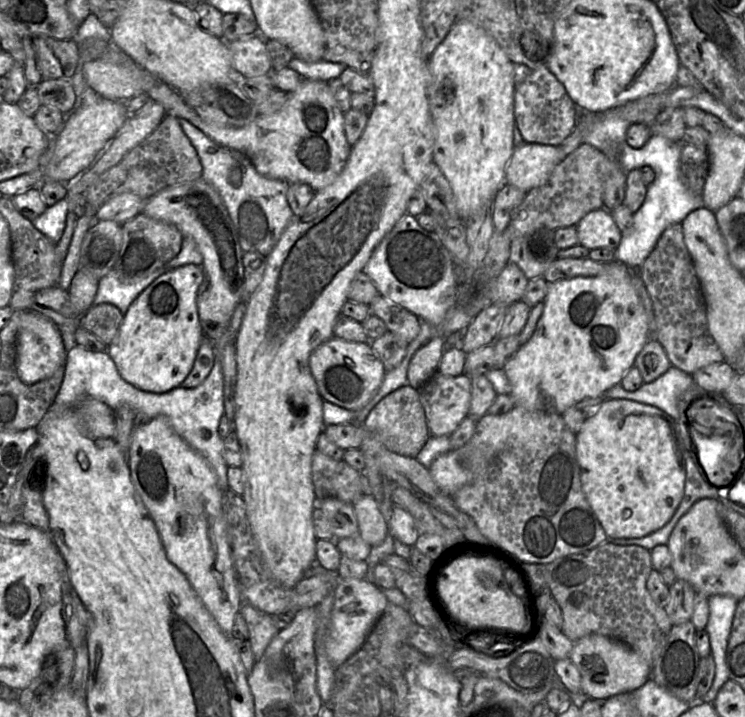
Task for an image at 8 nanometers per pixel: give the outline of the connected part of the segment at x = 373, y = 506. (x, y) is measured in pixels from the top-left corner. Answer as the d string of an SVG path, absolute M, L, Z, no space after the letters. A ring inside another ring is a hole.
M363 494L354 503L359 534L369 545L376 546L384 541L389 526L384 520L373 495Z

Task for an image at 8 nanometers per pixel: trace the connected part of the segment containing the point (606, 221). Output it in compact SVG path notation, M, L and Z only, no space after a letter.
M605 208L585 215L576 225L579 245L595 248L617 249L622 240L622 231L617 227L610 211Z

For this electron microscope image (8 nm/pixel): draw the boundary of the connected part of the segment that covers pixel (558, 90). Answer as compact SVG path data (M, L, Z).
M547 66L532 69L528 77L516 87L515 122L525 143L559 146L577 125L577 110L574 101L567 93L563 84L555 77Z

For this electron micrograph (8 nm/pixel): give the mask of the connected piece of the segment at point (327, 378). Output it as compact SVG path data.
M336 336L313 350L309 366L321 397L353 412L359 411L371 400L386 372L383 362L372 350L370 341L348 341Z

